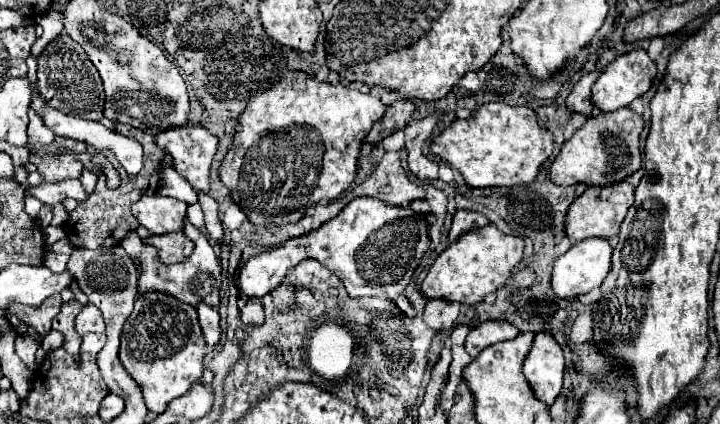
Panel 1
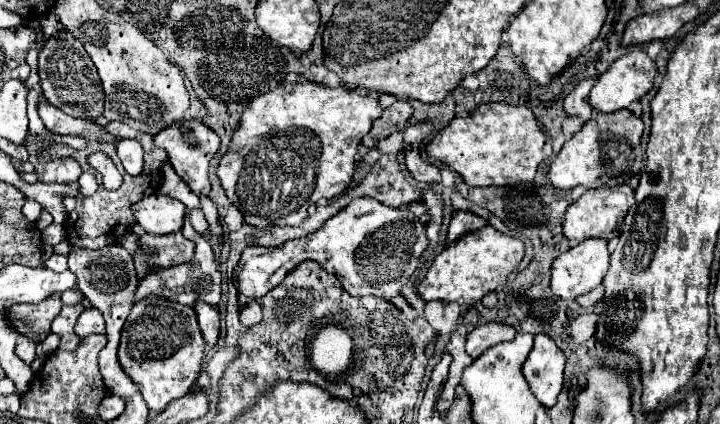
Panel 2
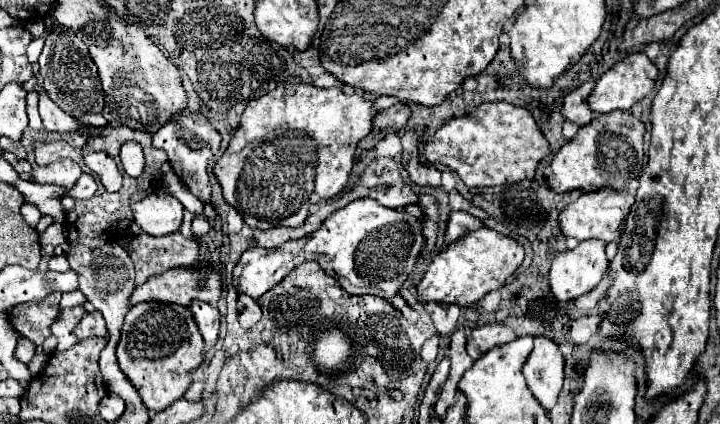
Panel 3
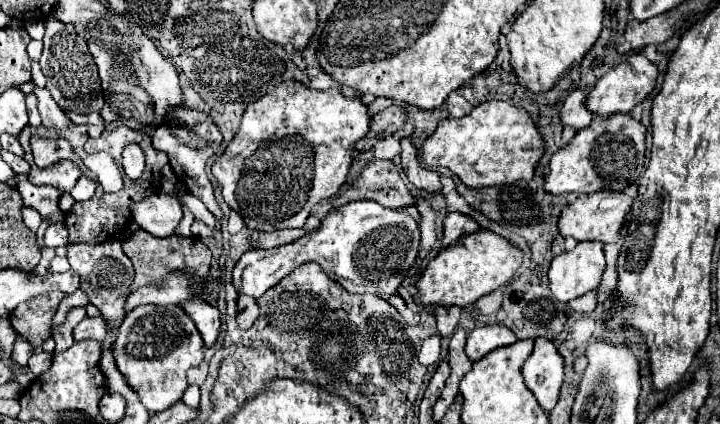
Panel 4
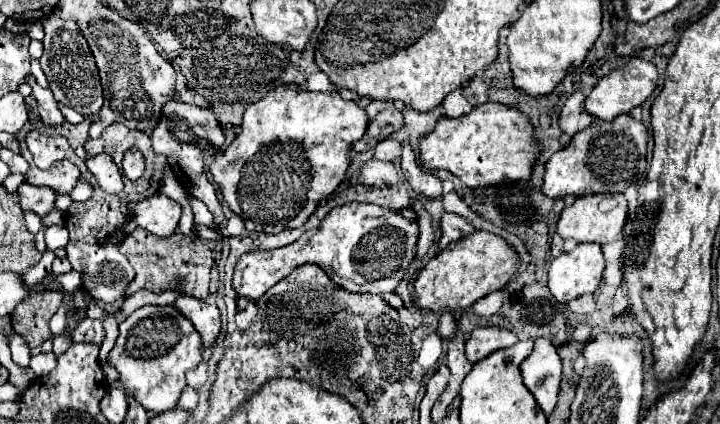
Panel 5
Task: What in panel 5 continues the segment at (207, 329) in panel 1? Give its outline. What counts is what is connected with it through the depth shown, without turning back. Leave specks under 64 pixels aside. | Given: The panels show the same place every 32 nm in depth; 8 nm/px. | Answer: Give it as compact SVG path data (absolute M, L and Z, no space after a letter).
M182 296L180 300L176 300L176 308L184 312L184 316L200 332L204 348L210 348L216 342L218 332L220 332L220 312L216 304L198 300L194 296Z

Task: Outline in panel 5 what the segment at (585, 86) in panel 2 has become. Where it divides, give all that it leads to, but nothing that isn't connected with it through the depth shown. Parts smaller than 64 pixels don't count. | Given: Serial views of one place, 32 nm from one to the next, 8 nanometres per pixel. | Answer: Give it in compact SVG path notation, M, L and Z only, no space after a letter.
M580 90L568 96L568 100L560 112L562 132L576 134L576 132L580 132L592 124L592 116L588 116L588 112L584 108L584 100L586 100L586 96Z

